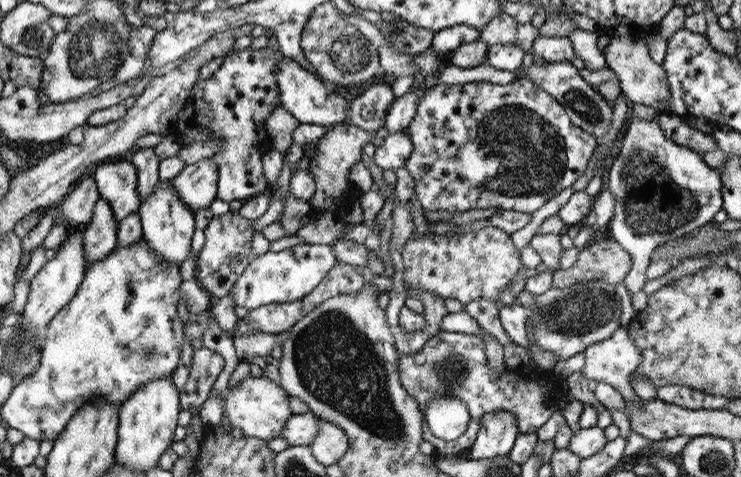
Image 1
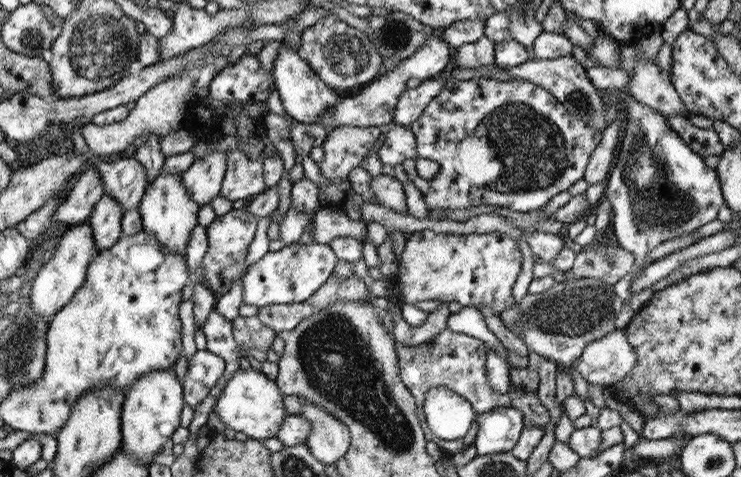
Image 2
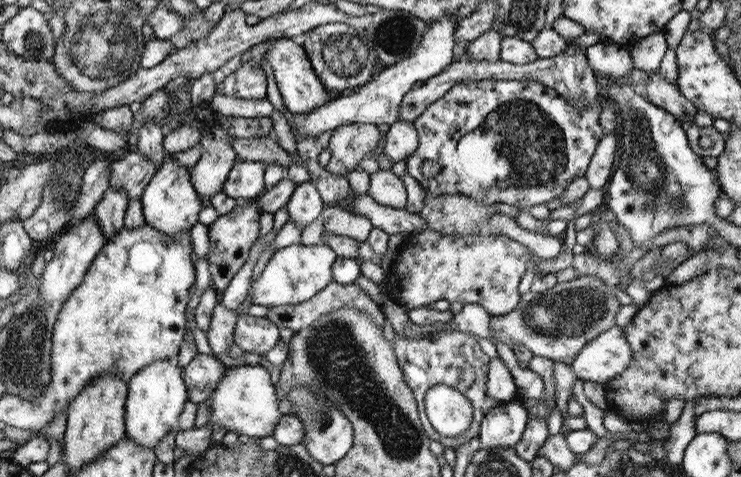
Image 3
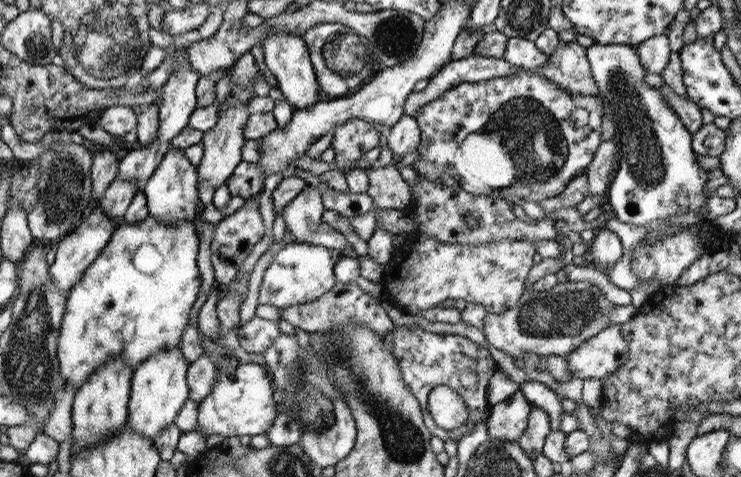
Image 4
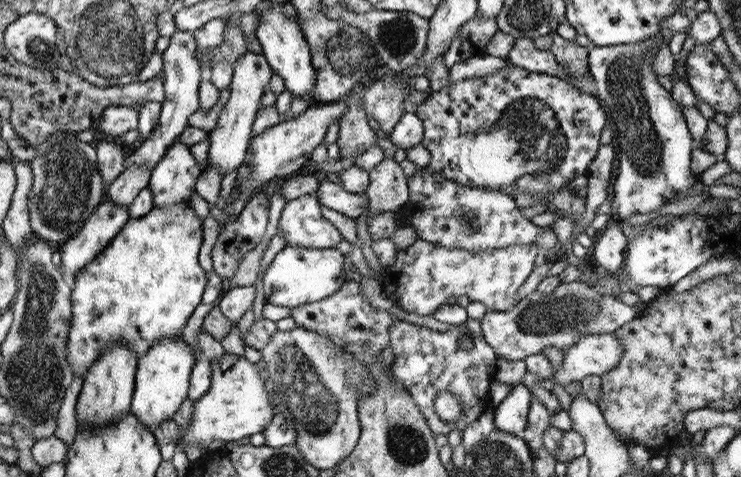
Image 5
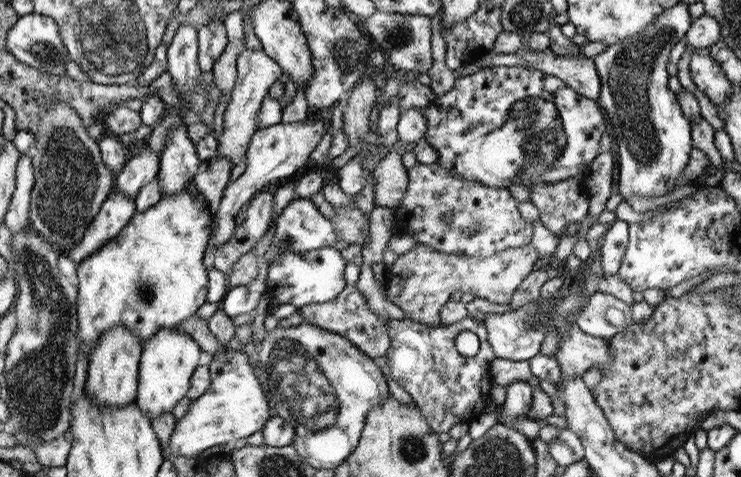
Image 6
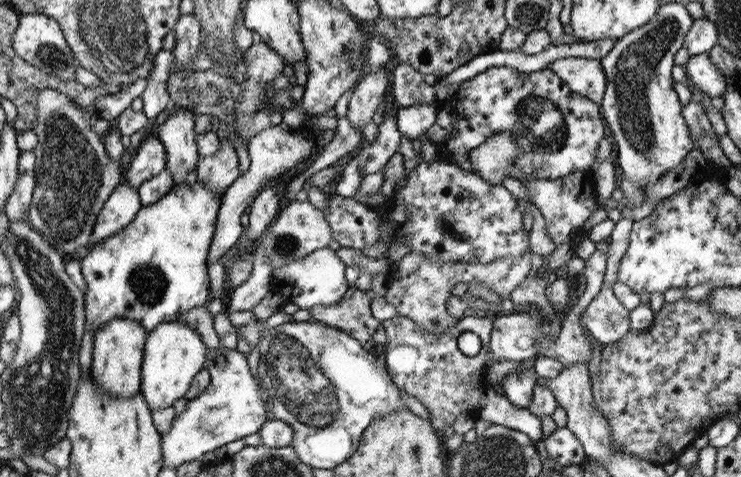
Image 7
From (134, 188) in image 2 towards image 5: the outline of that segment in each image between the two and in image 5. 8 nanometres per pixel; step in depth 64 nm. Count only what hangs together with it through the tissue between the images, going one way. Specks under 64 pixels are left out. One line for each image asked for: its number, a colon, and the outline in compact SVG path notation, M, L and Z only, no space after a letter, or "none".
3: M131 150L121 160L109 164L109 188L127 194L127 200L139 200L145 186L153 178L157 166L147 156Z
4: M177 46L171 48L169 54L165 58L177 60L177 68L173 74L169 74L169 78L165 80L165 84L159 88L159 96L161 96L161 104L159 104L159 136L153 144L141 146L139 150L133 150L129 154L125 154L117 166L117 180L127 180L127 182L135 182L137 184L137 192L143 192L143 186L147 184L149 176L153 174L153 170L159 166L163 154L167 150L171 150L171 138L175 134L179 134L187 122L189 122L189 114L197 108L197 94L195 94L195 86L199 82L199 72L195 72L189 62L187 62L187 48L189 46Z
5: M175 30L171 36L169 46L163 50L163 92L165 100L161 102L161 114L159 114L159 124L157 128L149 134L149 138L143 140L143 144L125 160L125 170L129 166L149 166L153 170L165 152L171 148L171 144L179 138L179 134L189 126L187 118L199 110L199 60L197 60L197 42L191 36L189 30Z

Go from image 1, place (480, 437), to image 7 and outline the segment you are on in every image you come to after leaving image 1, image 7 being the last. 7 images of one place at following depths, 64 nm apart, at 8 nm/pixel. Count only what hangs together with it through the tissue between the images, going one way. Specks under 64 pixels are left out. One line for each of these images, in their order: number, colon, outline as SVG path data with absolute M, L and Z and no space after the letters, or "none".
2: M499 406L495 410L489 410L475 418L479 424L477 436L475 436L475 456L489 456L489 454L501 454L511 452L517 444L523 426L523 414L515 408Z
3: M519 398L499 402L499 406L491 408L479 426L479 442L481 450L495 450L495 448L515 448L521 440L529 414L521 406Z
4: M517 390L507 400L489 408L489 418L485 422L487 436L491 440L509 440L511 444L517 442L527 428L529 412L529 400L525 400L523 392Z
5: M515 384L513 390L503 398L497 408L493 408L493 426L501 432L511 432L517 438L527 428L527 414L531 404L531 392L529 388Z
6: M511 382L507 386L507 396L505 402L501 404L501 418L497 420L503 426L509 426L517 418L527 416L533 400L533 390L527 382Z
7: M533 368L525 370L525 372L515 372L511 376L507 376L503 380L503 384L499 384L503 388L503 396L517 408L527 408L533 400L533 388L537 374Z

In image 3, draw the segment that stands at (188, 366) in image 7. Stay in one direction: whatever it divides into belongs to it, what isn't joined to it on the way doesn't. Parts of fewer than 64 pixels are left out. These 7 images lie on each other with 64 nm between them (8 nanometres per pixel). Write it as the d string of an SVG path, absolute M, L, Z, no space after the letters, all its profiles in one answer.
M177 356L145 366L127 382L125 436L131 438L137 448L153 450L159 440L179 430L179 414L183 412L185 402L187 388L183 382L183 370L177 364Z

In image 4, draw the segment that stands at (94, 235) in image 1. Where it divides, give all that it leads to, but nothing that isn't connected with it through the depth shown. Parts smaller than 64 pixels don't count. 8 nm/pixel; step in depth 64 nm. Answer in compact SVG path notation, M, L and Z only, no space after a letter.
M115 178L109 184L109 188L103 192L103 198L99 200L97 208L103 212L103 216L107 220L121 226L121 224L125 224L123 216L125 216L125 210L129 208L135 194L137 194L137 184L135 182Z

